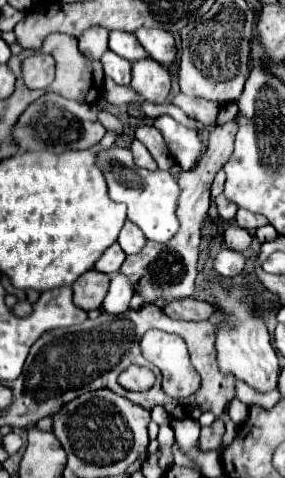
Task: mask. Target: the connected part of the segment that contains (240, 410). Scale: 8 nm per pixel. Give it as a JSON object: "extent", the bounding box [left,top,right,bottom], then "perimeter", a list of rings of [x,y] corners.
{"extent":[229,400,249,426],"perimeter":[[[231,400],[231,404],[229,404],[229,416],[231,416],[231,420],[239,426],[239,424],[243,424],[245,420],[247,420],[247,414],[249,414],[249,408],[241,402],[241,400]]]}

